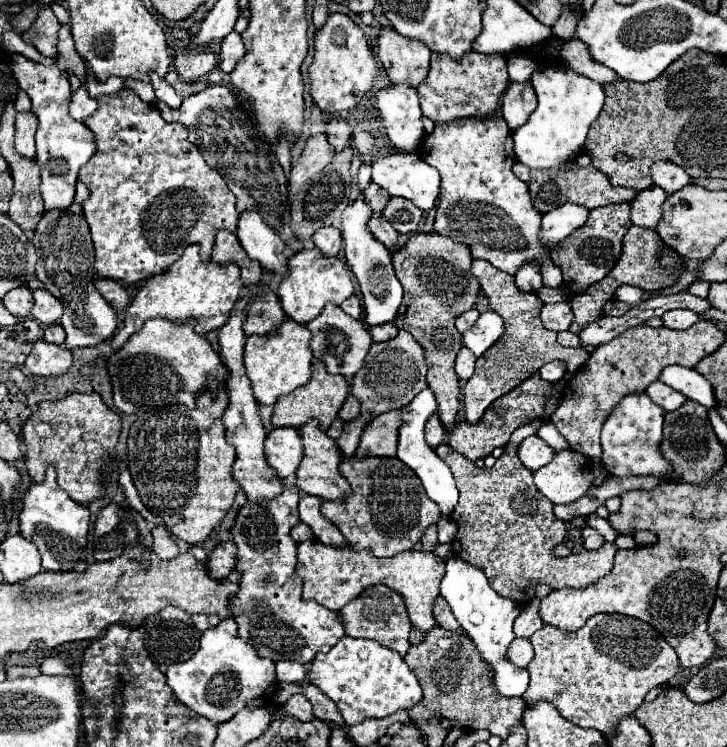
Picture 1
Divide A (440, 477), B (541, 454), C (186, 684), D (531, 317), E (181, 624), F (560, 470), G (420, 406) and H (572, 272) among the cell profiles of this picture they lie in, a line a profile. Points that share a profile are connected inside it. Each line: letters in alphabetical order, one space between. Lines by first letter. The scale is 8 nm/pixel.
A G
B
C
D
E
F
H

